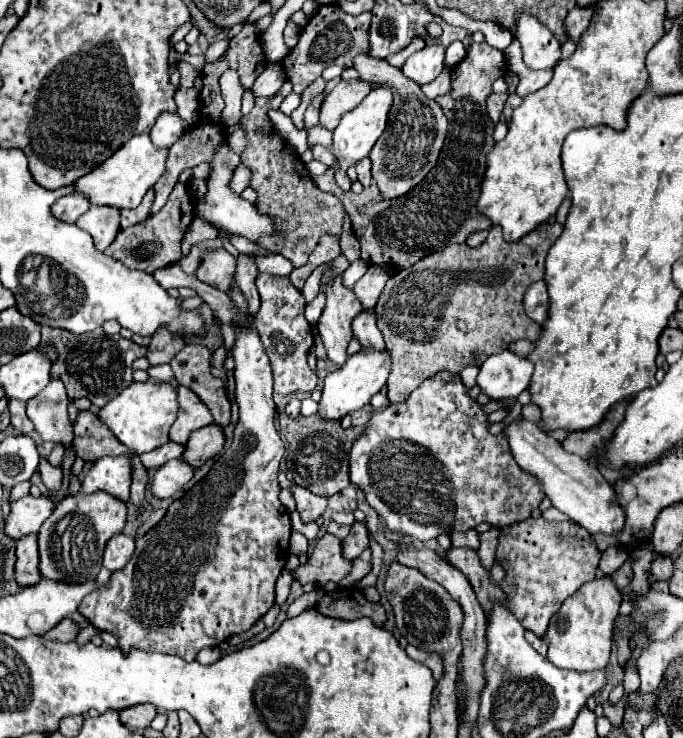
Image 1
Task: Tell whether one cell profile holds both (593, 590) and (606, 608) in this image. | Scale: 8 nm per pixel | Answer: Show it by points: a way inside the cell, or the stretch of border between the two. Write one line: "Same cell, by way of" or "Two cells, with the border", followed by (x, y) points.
Same cell, by way of (603, 597)

